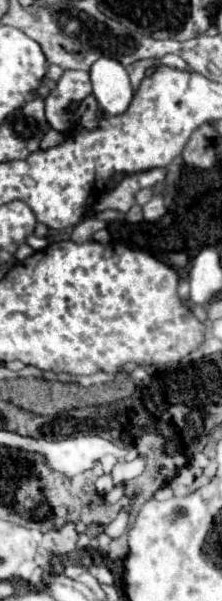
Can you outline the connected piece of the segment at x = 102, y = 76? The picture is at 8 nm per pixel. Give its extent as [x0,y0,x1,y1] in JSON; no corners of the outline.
[89,58,133,116]

